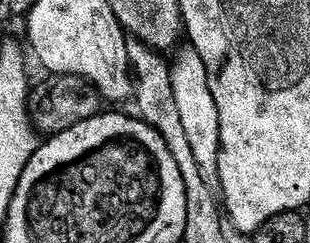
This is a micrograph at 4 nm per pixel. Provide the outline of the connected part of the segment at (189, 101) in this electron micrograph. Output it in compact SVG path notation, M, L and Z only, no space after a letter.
M192 46L184 47L178 47L172 53L174 56L171 56L171 94L175 94L175 107L179 110L183 131L187 134L187 142L191 142L191 150L195 154L198 166L201 167L203 178L213 186L217 184L219 110L215 106L215 98L211 98L211 86L207 82L207 66L203 66L203 58L199 58Z

